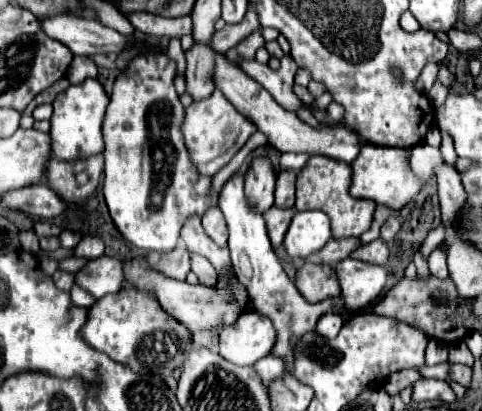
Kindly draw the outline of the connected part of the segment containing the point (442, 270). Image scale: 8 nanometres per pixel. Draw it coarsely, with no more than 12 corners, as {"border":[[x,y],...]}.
{"border":[[435,249],[429,257],[429,271],[437,279],[447,279],[445,255]]}

